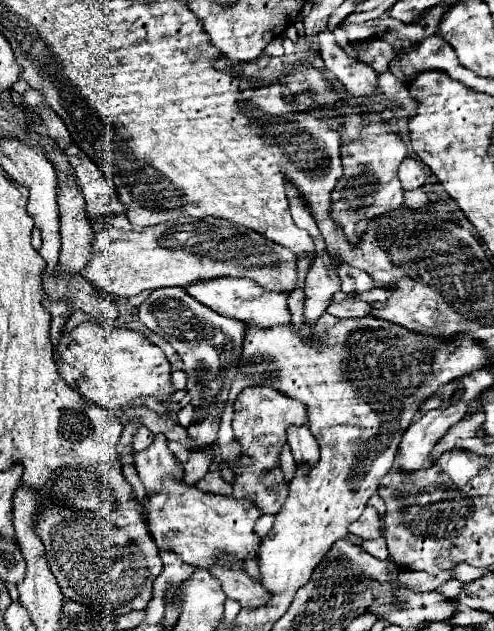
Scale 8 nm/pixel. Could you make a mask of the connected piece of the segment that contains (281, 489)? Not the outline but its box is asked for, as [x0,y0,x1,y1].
[228,385,308,515]

